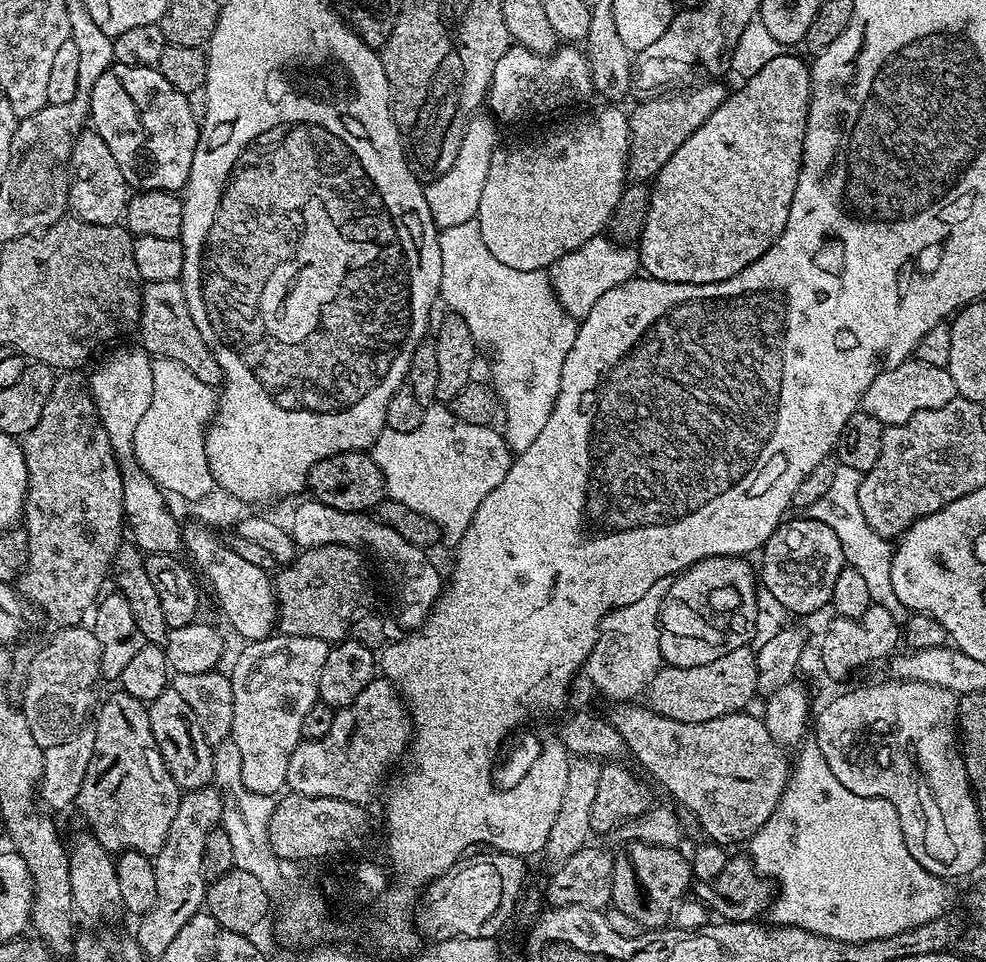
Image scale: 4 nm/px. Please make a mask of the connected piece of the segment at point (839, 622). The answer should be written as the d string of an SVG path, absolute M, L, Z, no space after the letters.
M872 603L856 620L839 615L832 618L820 640L820 664L826 675L844 680L847 676L854 675L859 668L868 668L879 660L887 661L897 651L896 644L898 648L901 640L901 625L892 617L890 610Z

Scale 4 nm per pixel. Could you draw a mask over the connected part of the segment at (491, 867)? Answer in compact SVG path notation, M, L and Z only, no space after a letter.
M476 850L461 856L454 866L450 866L450 870L446 870L437 880L431 880L427 888L419 893L414 908L414 924L421 937L428 939L429 936L428 940L432 942L455 936L486 939L499 937L500 927L511 918L516 908L516 899L524 888L524 863L521 857L513 856L511 852L495 850Z

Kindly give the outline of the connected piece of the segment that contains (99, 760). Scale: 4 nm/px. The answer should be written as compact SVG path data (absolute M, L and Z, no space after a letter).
M116 690L113 696L108 696L105 700L103 697L94 716L94 727L94 755L90 758L90 766L86 766L86 778L82 778L75 807L80 808L85 822L92 827L89 828L91 835L95 836L96 841L109 854L141 852L143 856L155 858L166 842L166 834L170 830L170 822L174 822L174 814L178 814L182 789L176 785L174 778L170 778L166 762L162 762L162 754L150 730L145 701Z

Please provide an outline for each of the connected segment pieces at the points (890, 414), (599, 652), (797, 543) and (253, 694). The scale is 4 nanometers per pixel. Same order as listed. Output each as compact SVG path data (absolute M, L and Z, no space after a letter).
M915 358L904 360L885 372L879 372L870 382L862 401L863 411L870 413L885 426L904 424L918 410L938 410L938 406L946 406L946 402L956 399L954 378L950 378L947 368L930 366Z
M671 576L660 578L654 582L653 586L650 586L649 590L646 590L645 594L642 594L641 598L638 598L637 602L611 610L599 624L596 642L590 655L588 655L584 672L588 674L588 678L595 688L609 699L608 701L626 702L635 699L637 697L635 695L639 691L641 693L660 670L663 659L660 646L660 604L669 592L672 582L673 577Z
M809 516L790 520L783 521L761 549L758 576L789 615L808 616L831 603L836 580L846 565L838 534L830 526Z
M273 634L243 647L230 671L234 694L230 739L242 754L242 782L254 794L275 797L287 785L290 754L302 739L302 718L318 702L318 678L330 644L318 638Z

